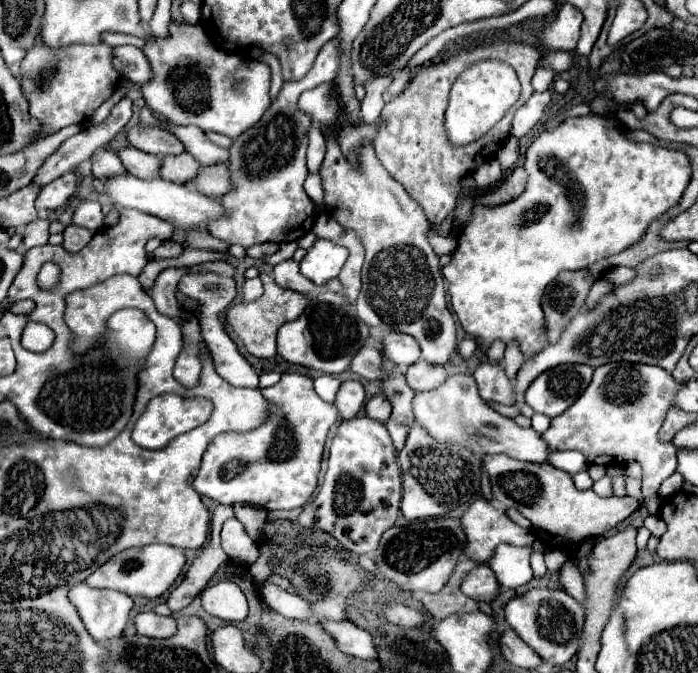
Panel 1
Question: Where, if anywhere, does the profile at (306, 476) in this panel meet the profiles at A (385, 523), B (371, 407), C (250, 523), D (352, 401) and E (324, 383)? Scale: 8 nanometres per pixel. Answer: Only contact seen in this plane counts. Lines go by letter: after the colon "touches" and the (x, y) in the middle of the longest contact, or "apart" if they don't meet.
A: touches (310, 498)
B: apart
C: touches (251, 505)
D: touches (337, 410)
E: touches (318, 395)

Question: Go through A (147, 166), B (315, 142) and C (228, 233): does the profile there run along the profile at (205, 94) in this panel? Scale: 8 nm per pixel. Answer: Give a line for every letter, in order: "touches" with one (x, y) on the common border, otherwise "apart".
A: apart
B: apart
C: touches (255, 123)

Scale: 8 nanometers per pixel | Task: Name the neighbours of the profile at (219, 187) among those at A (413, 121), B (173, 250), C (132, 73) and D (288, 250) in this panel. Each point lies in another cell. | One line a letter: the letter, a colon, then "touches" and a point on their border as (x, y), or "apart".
A: apart
B: apart
C: apart
D: apart

